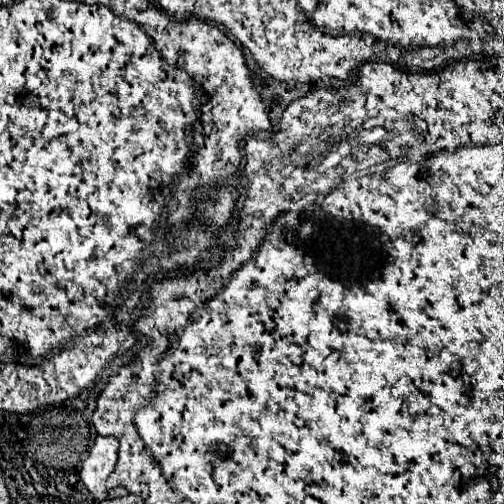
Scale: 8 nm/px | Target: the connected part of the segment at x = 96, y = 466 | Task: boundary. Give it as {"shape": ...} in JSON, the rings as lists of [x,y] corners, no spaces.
{"shape":[[[98,436],[90,450],[90,456],[84,460],[80,470],[80,480],[96,500],[108,500],[128,494],[122,492],[122,488],[106,490],[106,478],[112,474],[116,460],[118,460],[118,440],[112,436],[106,438]]]}

